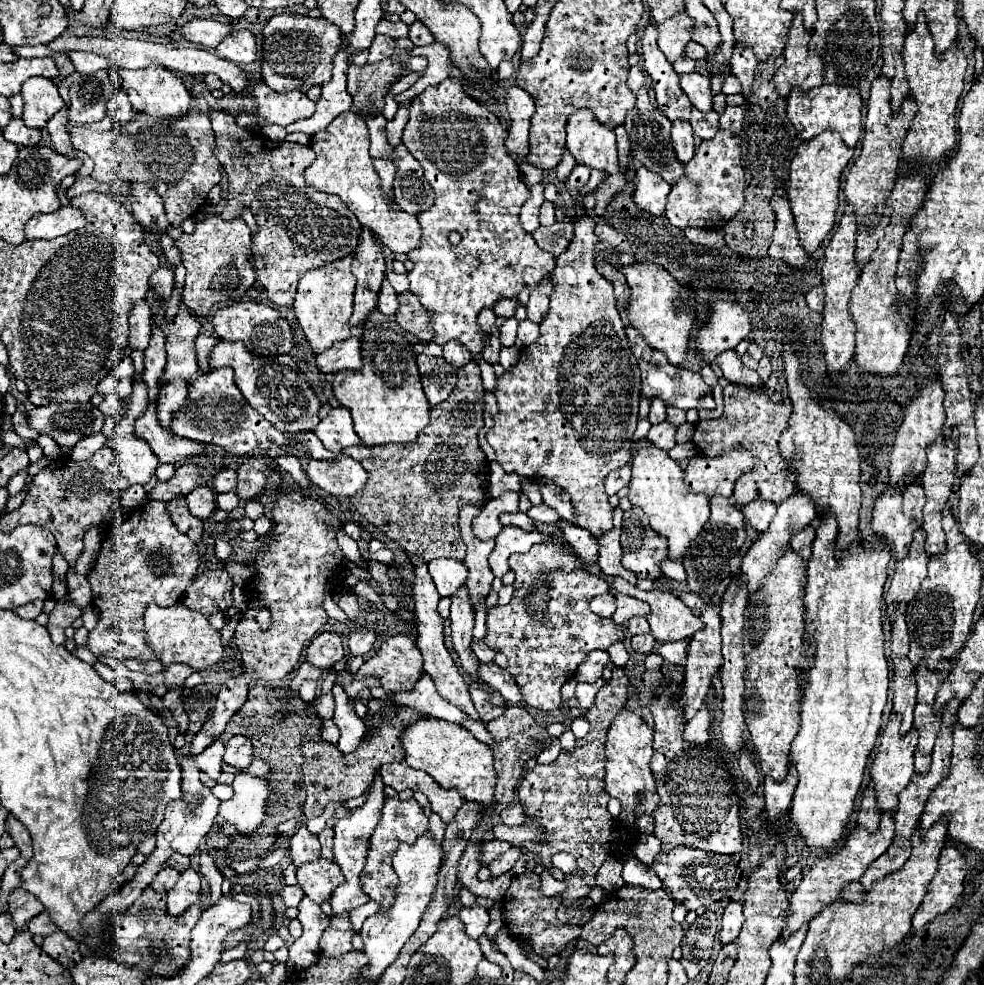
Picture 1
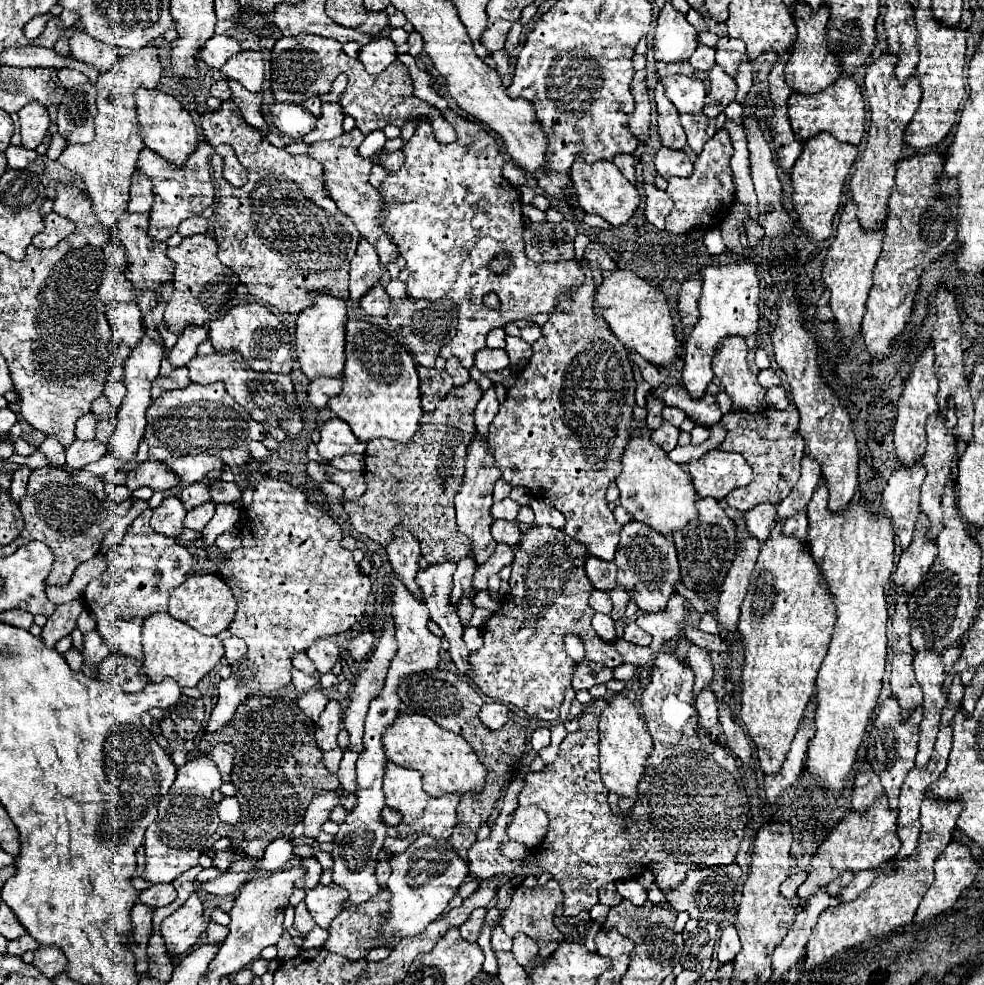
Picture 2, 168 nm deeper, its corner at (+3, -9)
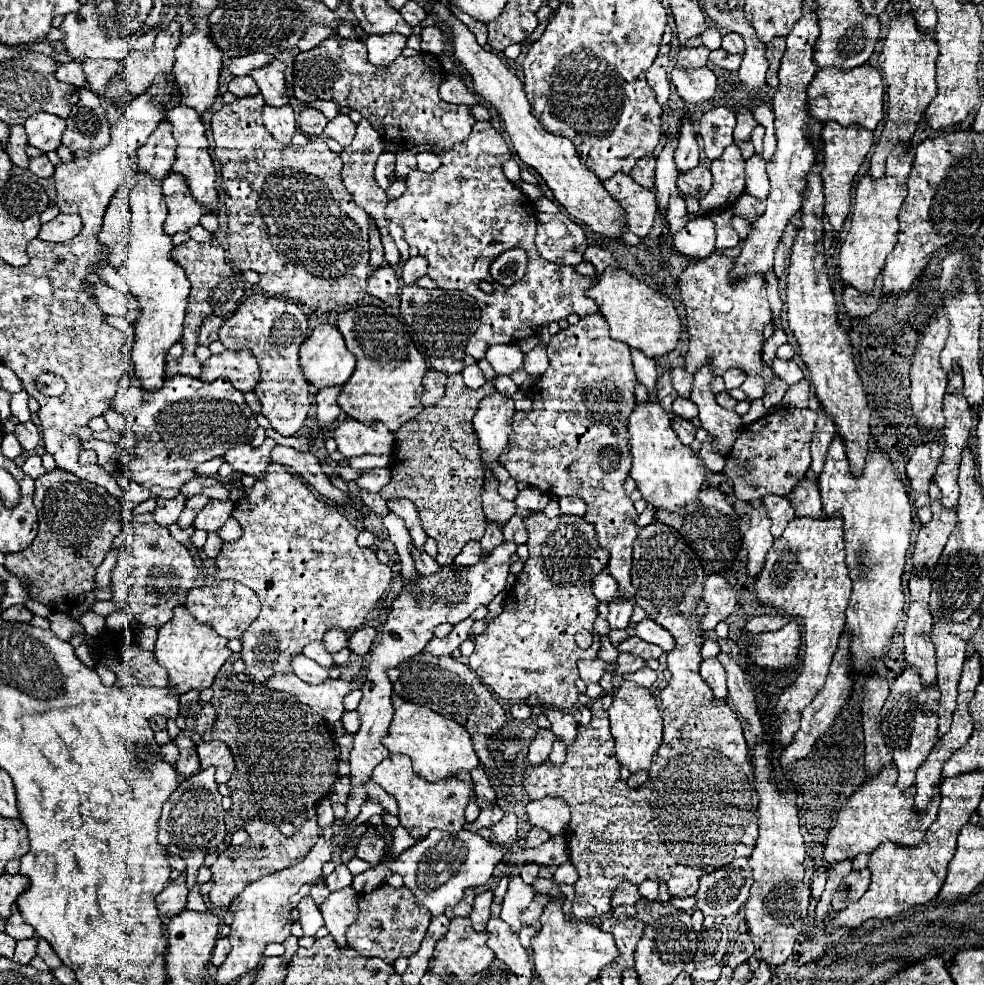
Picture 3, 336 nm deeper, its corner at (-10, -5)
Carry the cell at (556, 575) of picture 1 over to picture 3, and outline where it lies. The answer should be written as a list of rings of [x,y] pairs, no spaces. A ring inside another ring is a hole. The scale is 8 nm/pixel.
[[[535,512],[525,520],[529,540],[529,560],[525,562],[523,574],[517,578],[515,586],[507,592],[503,612],[489,622],[487,630],[475,638],[475,650],[469,656],[471,670],[503,700],[527,700],[529,696],[539,698],[539,706],[571,710],[577,704],[575,680],[579,678],[577,660],[585,656],[597,656],[601,650],[599,636],[595,634],[589,650],[575,644],[575,634],[579,630],[593,632],[593,622],[597,618],[599,600],[593,594],[593,578],[607,568],[609,554],[597,544],[595,528],[579,516],[557,516],[547,518],[543,512]]]

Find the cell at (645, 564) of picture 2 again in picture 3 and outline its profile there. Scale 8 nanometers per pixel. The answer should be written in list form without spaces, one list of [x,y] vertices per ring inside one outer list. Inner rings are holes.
[[[651,522],[639,530],[633,544],[633,568],[631,582],[635,586],[637,604],[647,612],[651,620],[661,624],[675,638],[675,648],[667,654],[667,668],[671,672],[669,684],[661,690],[663,706],[663,744],[653,756],[653,766],[649,770],[647,782],[633,790],[619,778],[619,764],[615,760],[615,744],[609,732],[609,706],[613,696],[601,696],[593,702],[593,718],[587,726],[577,730],[575,742],[567,748],[567,760],[561,766],[529,766],[525,768],[523,786],[529,800],[545,796],[561,796],[571,808],[571,822],[565,832],[569,846],[569,862],[575,866],[579,880],[575,882],[573,916],[579,920],[599,918],[611,910],[611,896],[619,882],[629,880],[641,884],[643,880],[655,880],[669,884],[671,896],[693,896],[699,888],[699,878],[711,872],[711,862],[715,862],[715,830],[719,830],[719,820],[723,812],[757,812],[759,816],[759,796],[755,792],[753,768],[749,764],[747,742],[743,738],[743,728],[729,704],[717,700],[711,688],[699,674],[701,664],[701,644],[703,636],[699,630],[699,620],[707,612],[701,600],[701,590],[705,582],[705,572],[683,540],[683,536],[661,522]]]

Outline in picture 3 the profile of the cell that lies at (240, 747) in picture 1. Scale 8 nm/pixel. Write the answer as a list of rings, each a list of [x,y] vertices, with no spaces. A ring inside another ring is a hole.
[[[217,740],[215,742],[199,742],[197,754],[199,754],[201,768],[209,768],[209,766],[217,768],[215,778],[219,780],[219,784],[227,784],[231,780],[235,762],[233,762],[231,750],[223,742],[217,742]]]

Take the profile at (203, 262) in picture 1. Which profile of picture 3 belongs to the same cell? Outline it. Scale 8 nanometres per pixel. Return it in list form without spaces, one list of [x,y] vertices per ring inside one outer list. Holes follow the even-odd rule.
[[[189,240],[181,246],[175,246],[171,252],[173,260],[179,262],[179,266],[185,270],[189,282],[191,282],[191,294],[189,294],[189,304],[187,304],[187,314],[185,314],[185,324],[183,324],[183,346],[185,346],[182,357],[178,359],[169,359],[167,362],[167,378],[182,374],[199,378],[202,370],[202,364],[194,356],[196,347],[198,346],[199,328],[201,322],[215,312],[215,302],[217,304],[227,304],[231,302],[233,308],[239,306],[239,300],[243,298],[243,290],[245,290],[245,278],[243,274],[239,274],[237,270],[233,270],[227,260],[225,260],[225,252],[221,248],[221,244],[217,240],[205,244],[205,242],[195,242]]]

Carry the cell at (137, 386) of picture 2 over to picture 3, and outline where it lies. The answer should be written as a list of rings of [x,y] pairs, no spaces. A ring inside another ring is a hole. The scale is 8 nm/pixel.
[[[139,174],[137,186],[131,190],[131,232],[129,232],[129,256],[125,266],[119,270],[131,292],[135,292],[141,304],[141,316],[135,328],[135,342],[131,359],[135,376],[145,392],[155,392],[163,386],[166,358],[169,348],[181,338],[183,316],[189,304],[189,280],[183,268],[173,260],[173,240],[163,232],[163,222],[167,218],[167,206],[161,194],[161,184],[155,184],[149,176]]]

